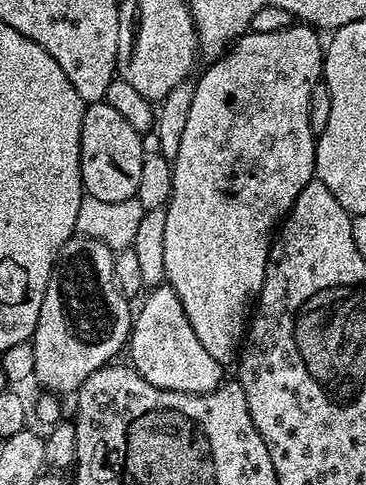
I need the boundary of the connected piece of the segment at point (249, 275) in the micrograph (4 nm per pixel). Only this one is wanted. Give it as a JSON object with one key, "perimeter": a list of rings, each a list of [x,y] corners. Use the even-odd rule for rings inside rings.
{"perimeter":[[[294,23],[283,31],[267,31],[263,34],[247,32],[237,38],[228,50],[212,62],[213,65],[193,85],[191,99],[191,115],[187,115],[187,127],[183,130],[183,139],[179,139],[179,151],[172,158],[173,197],[165,206],[167,227],[163,234],[163,267],[165,281],[179,295],[179,303],[183,303],[183,311],[187,311],[187,319],[191,323],[191,331],[203,343],[203,348],[211,354],[211,359],[222,363],[232,362],[238,356],[247,332],[247,322],[251,317],[257,295],[263,287],[265,268],[269,262],[271,238],[278,228],[279,222],[288,214],[289,209],[299,199],[299,191],[314,180],[317,168],[317,142],[311,131],[309,122],[309,104],[313,88],[323,77],[323,41],[320,41],[318,30],[312,25]]]}

